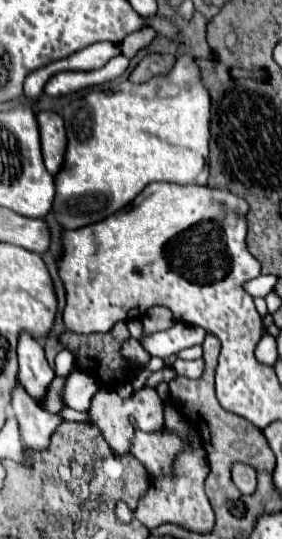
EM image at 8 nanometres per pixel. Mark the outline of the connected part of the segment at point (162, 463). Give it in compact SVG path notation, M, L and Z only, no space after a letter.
M135 426L135 436L131 440L131 454L143 462L151 476L171 474L175 454L183 450L183 440L165 430L159 432L141 432Z

